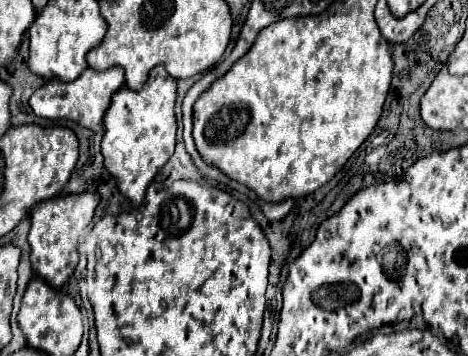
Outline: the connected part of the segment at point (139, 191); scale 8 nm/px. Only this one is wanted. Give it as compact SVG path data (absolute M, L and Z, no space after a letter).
M155 66L141 90L123 86L113 96L103 118L103 126L105 136L101 142L101 152L105 158L105 168L115 178L119 192L127 196L133 206L139 206L145 198L149 182L171 158L175 148L175 80L167 74L165 66Z

